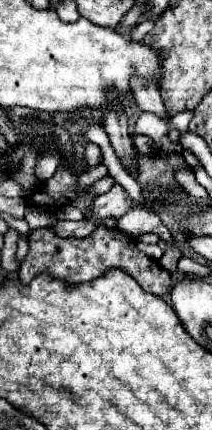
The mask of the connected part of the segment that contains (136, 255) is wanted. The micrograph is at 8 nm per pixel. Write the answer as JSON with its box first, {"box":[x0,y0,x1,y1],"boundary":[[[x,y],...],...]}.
{"box":[19,227,171,295],"boundary":[[[97,227],[91,235],[83,239],[75,239],[75,237],[65,239],[55,235],[51,229],[31,231],[29,253],[19,267],[19,281],[27,283],[39,273],[49,273],[51,277],[59,277],[67,283],[87,283],[91,279],[101,277],[107,269],[123,269],[147,293],[153,295],[165,295],[171,287],[171,275],[165,269],[161,269],[157,261],[153,261],[143,251],[139,251],[133,237],[127,237],[127,233],[119,233],[119,229],[107,229],[107,227]]]}

